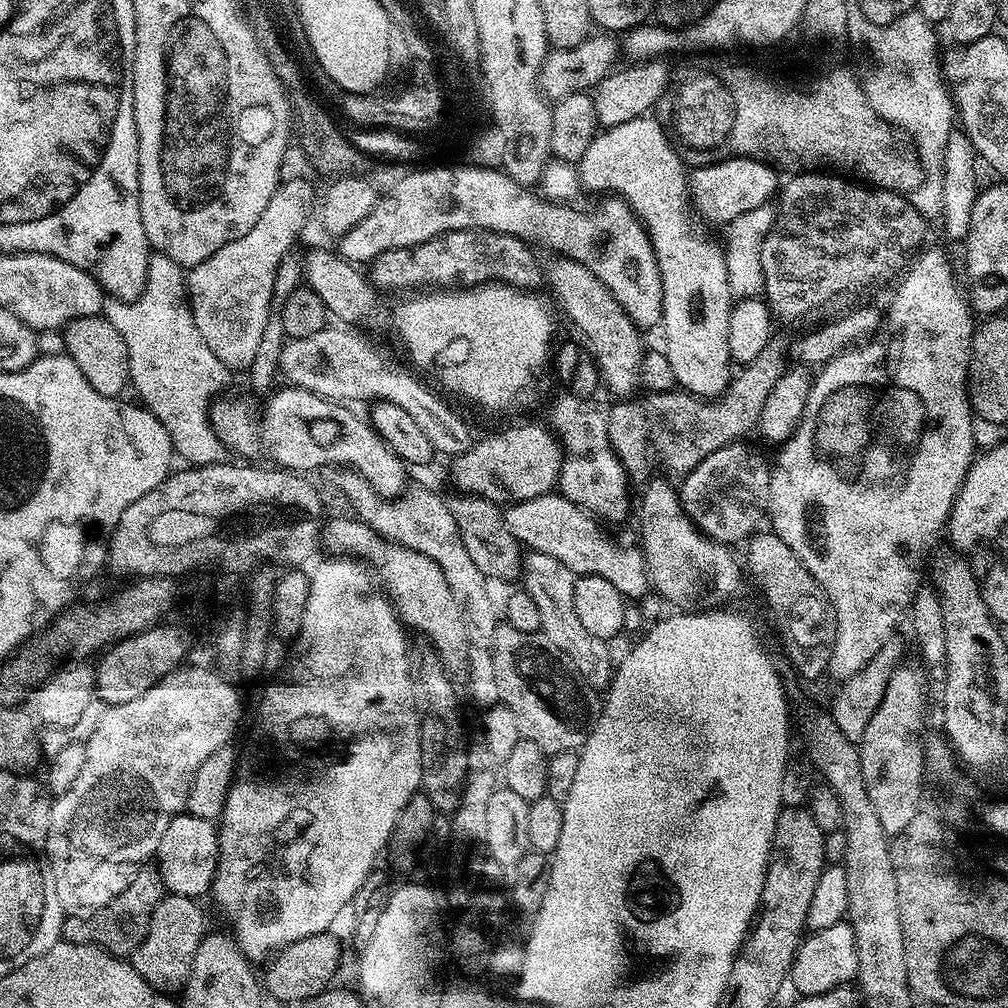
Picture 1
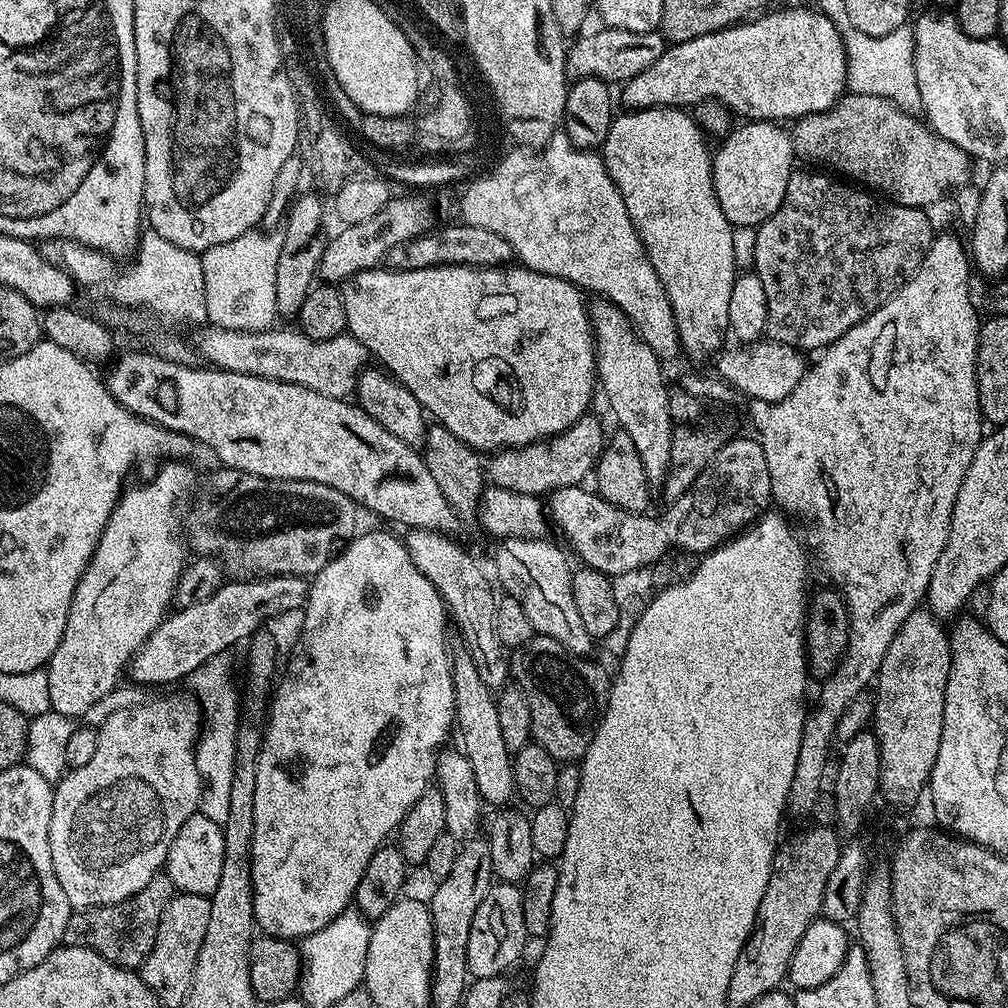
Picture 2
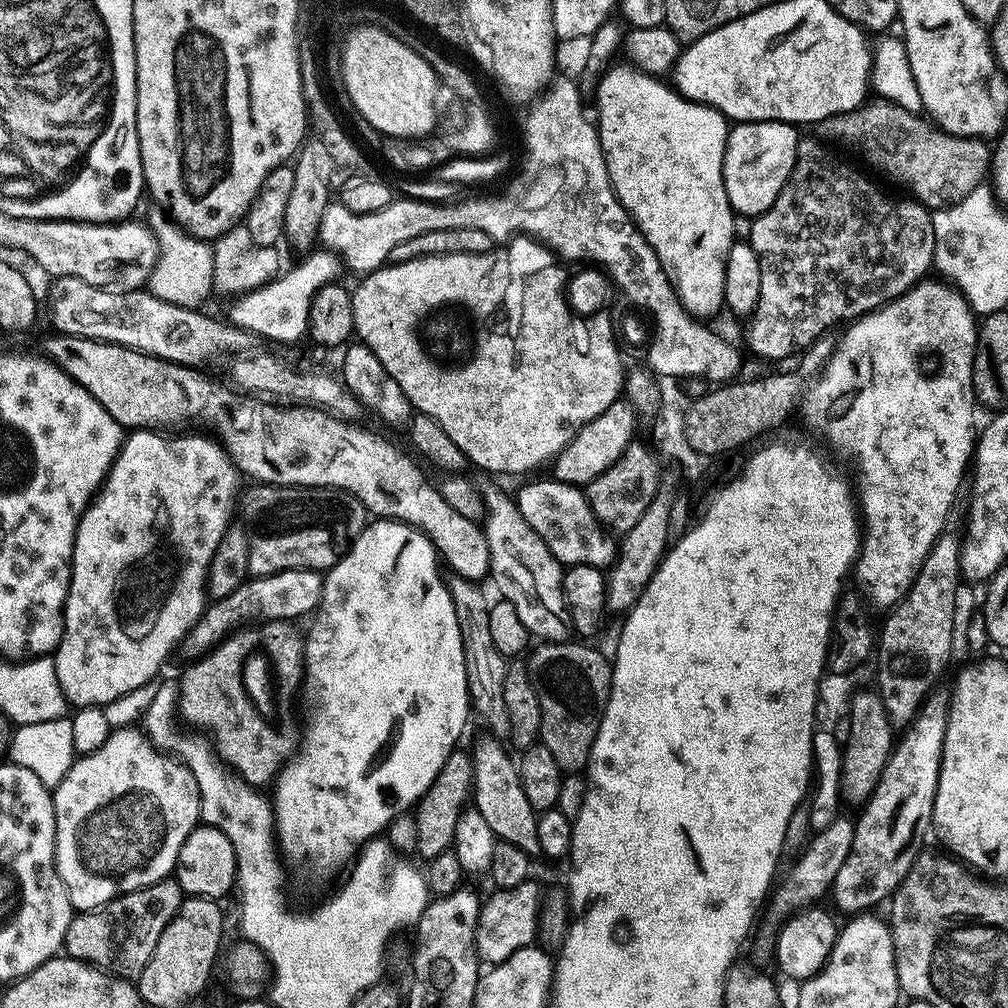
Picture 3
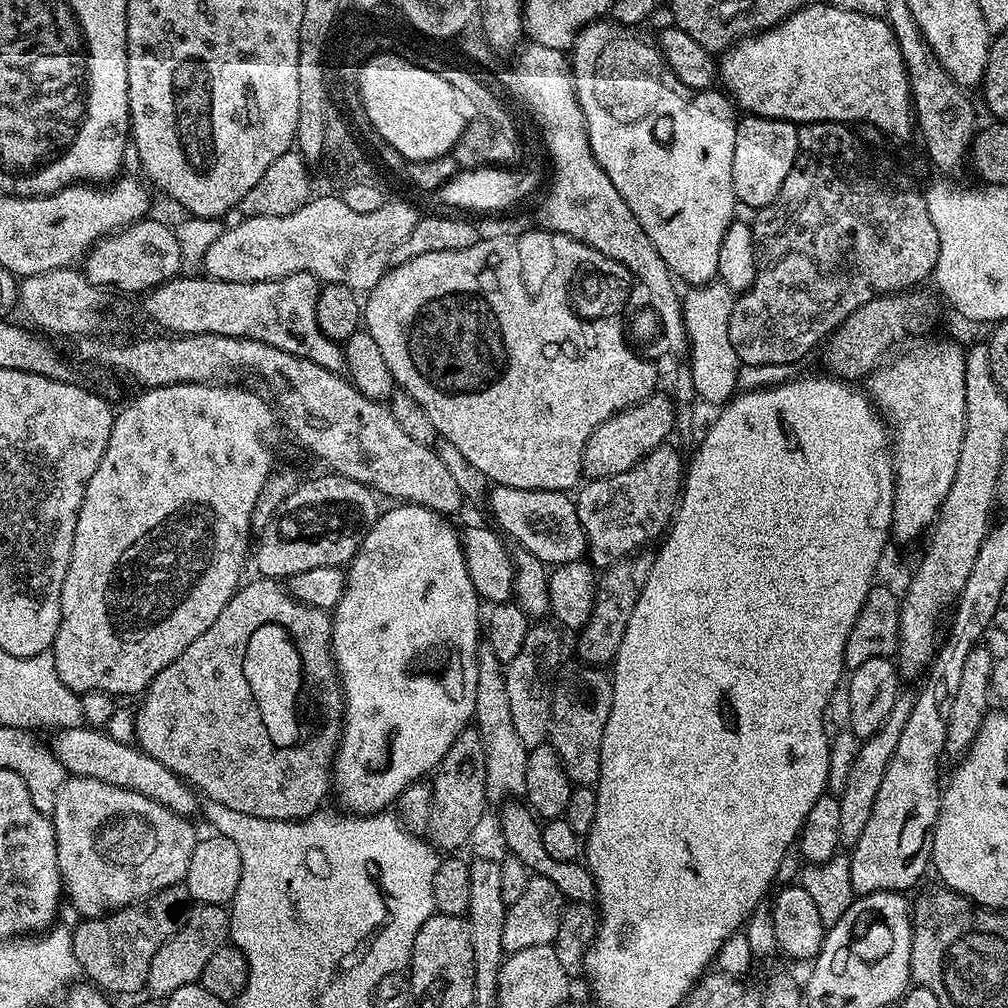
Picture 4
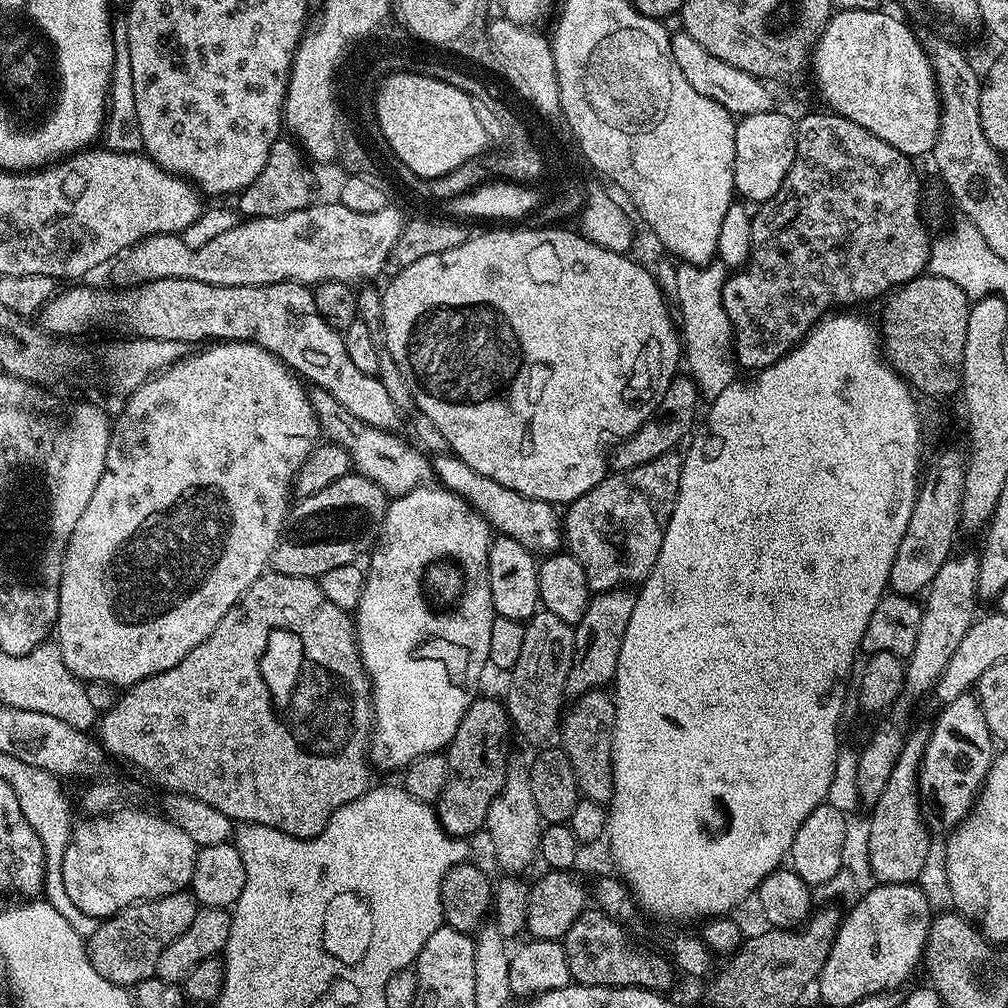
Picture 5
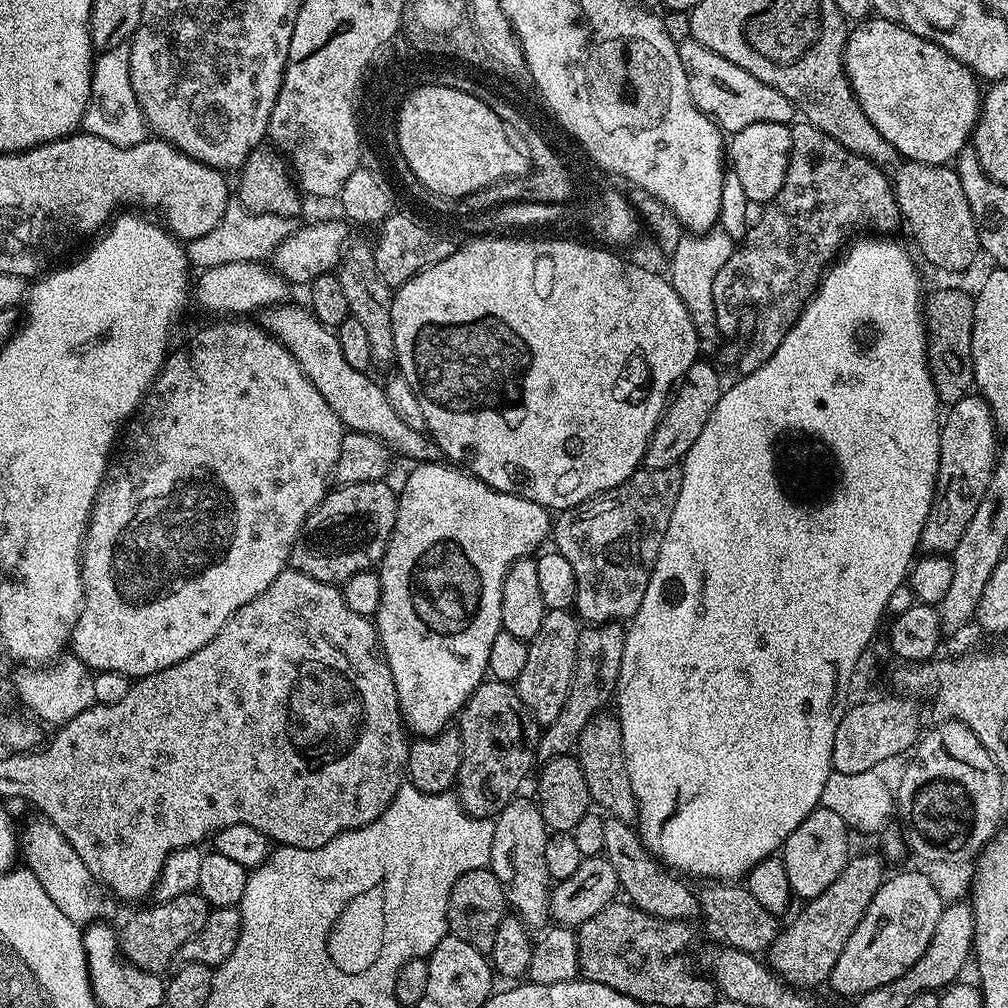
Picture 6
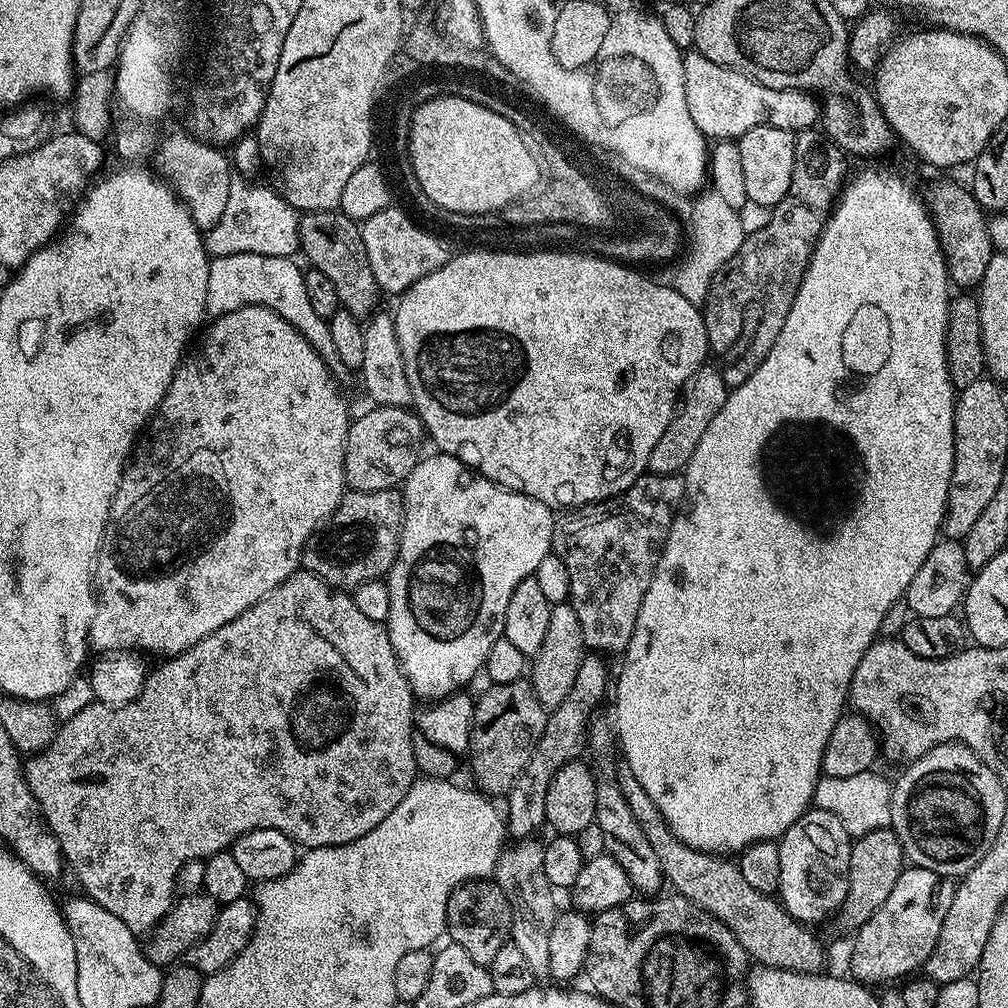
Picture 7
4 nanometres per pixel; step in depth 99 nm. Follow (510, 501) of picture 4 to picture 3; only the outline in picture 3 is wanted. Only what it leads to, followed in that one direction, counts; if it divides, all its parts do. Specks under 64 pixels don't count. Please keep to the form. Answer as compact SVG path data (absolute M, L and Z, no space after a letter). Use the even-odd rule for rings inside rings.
M555 478L531 480L514 492L514 499L522 518L534 528L534 534L546 542L550 554L554 554L564 566L589 564L607 569L615 561L618 544L616 540L612 541L613 533L594 514L585 489Z

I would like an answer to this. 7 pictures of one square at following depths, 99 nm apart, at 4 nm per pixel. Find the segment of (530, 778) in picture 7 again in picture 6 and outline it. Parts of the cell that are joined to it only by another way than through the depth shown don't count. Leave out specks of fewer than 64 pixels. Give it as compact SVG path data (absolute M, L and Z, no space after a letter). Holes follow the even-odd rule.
M620 622L581 627L576 665L566 706L562 706L562 714L558 714L558 718L554 718L554 722L547 724L541 731L536 747L536 755L541 761L569 755L575 749L582 730L586 730L586 722L590 722L590 718L594 718L597 712L605 711L609 707L610 701L615 697L616 683L622 670L625 631L625 625Z

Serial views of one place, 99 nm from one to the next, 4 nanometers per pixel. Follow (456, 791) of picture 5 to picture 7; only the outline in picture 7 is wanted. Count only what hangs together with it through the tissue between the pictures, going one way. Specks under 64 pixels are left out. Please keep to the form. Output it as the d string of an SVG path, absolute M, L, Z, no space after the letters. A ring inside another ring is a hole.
M527 679L505 684L492 684L474 700L476 709L472 719L472 737L468 756L472 760L475 787L489 797L507 797L508 791L526 770L530 758L536 753L542 730L546 730L549 713L534 694Z

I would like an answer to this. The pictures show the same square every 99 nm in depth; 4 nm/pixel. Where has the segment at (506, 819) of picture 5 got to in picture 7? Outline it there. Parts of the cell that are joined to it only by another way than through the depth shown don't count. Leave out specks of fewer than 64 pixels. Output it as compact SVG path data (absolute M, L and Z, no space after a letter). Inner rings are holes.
M520 838L509 843L500 853L500 861L494 877L496 884L506 894L512 911L512 935L510 942L518 946L518 951L526 958L530 970L538 978L551 973L550 934L558 915L557 893L550 878L546 878L546 866L542 866L544 844L536 838ZM512 844L512 845L511 845ZM556 895L556 896L555 896Z

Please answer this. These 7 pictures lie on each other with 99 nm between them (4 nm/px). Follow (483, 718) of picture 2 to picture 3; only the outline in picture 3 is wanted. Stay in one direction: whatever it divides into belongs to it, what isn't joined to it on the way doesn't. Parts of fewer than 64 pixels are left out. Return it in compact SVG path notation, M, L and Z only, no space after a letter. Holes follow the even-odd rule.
M484 734L484 737L470 748L472 758L472 795L474 807L486 818L490 830L497 841L518 846L529 858L540 856L538 846L537 812L526 799L526 790L522 790L520 769L514 756L503 748L499 739Z

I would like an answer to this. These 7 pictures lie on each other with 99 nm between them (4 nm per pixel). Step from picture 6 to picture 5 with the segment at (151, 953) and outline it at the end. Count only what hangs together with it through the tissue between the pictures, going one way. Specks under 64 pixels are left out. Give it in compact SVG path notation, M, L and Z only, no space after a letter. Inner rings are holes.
M185 890L153 900L142 900L101 919L98 930L86 940L88 957L94 970L98 970L106 982L114 982L120 988L131 989L144 980L153 979L162 950L166 950L166 946L170 946L178 934L190 927L197 907L196 897L191 891Z

